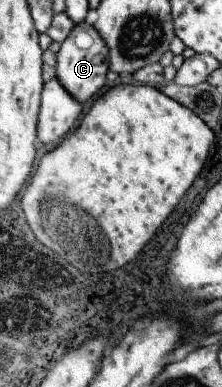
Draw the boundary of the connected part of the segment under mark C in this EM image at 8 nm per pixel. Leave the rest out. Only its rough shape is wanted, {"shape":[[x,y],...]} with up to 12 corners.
{"shape":[[85,21],[55,54],[66,94],[88,102],[109,79],[106,44]]}

